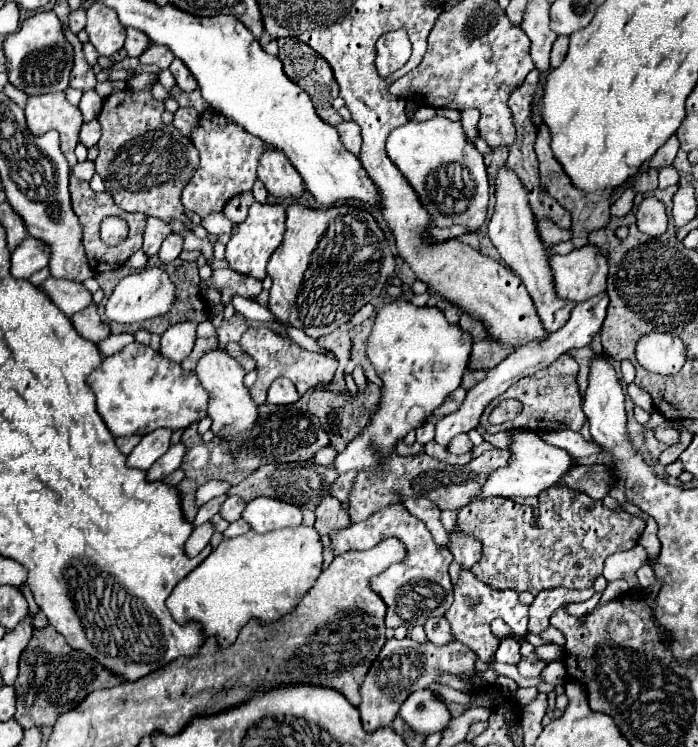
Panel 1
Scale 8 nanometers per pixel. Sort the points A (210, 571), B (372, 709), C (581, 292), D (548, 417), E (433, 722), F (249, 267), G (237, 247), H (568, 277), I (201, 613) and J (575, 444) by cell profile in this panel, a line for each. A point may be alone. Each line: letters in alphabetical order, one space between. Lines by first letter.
A I
B
C H
D
E
F G
J

